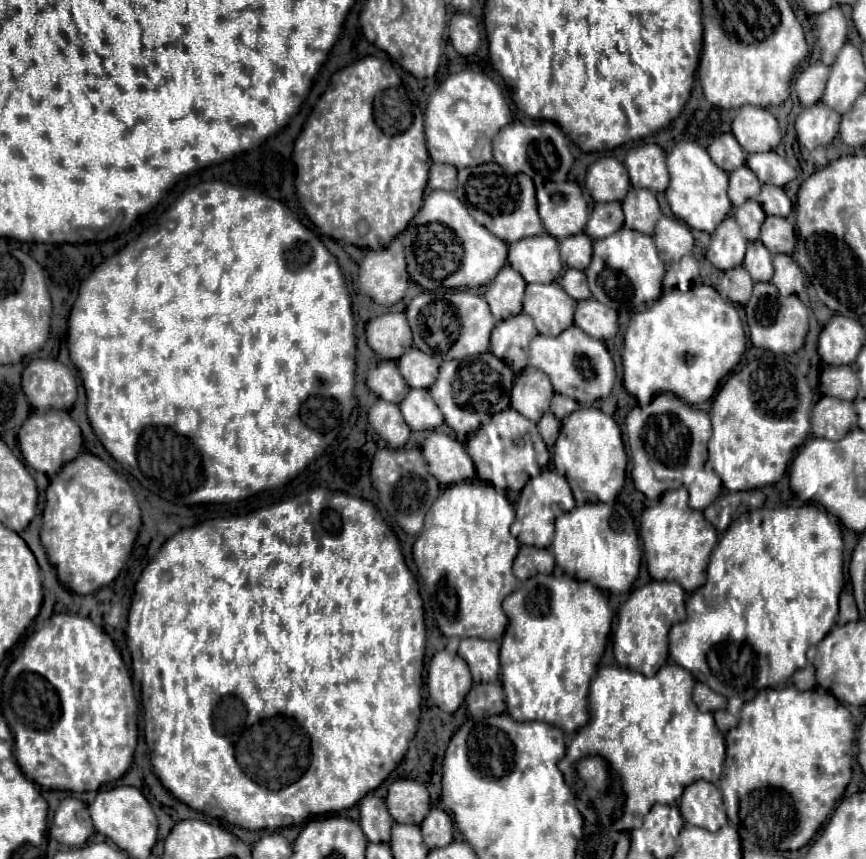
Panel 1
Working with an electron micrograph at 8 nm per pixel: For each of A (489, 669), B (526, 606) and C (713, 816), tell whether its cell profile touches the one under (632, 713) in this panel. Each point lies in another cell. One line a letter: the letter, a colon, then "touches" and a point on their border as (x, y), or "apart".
A: apart
B: touches (587, 711)
C: touches (692, 783)

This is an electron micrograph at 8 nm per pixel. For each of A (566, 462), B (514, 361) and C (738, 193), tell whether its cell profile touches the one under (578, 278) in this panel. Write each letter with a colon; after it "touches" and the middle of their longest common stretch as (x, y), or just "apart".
A: apart
B: apart
C: apart

